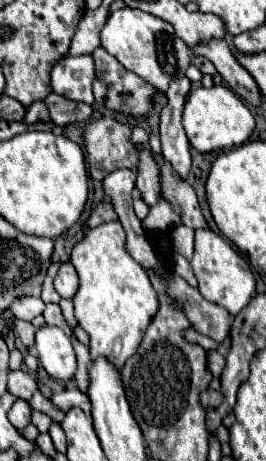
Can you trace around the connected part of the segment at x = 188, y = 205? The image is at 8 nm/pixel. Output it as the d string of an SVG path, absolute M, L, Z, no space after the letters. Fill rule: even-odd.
M153 153L157 165L159 165L159 183L161 183L161 197L165 197L173 211L179 213L181 217L181 223L191 227L191 229L201 229L205 227L205 219L201 215L201 209L199 209L199 203L197 203L197 195L193 191L193 187L183 181L175 171L173 167L163 159L161 153Z

